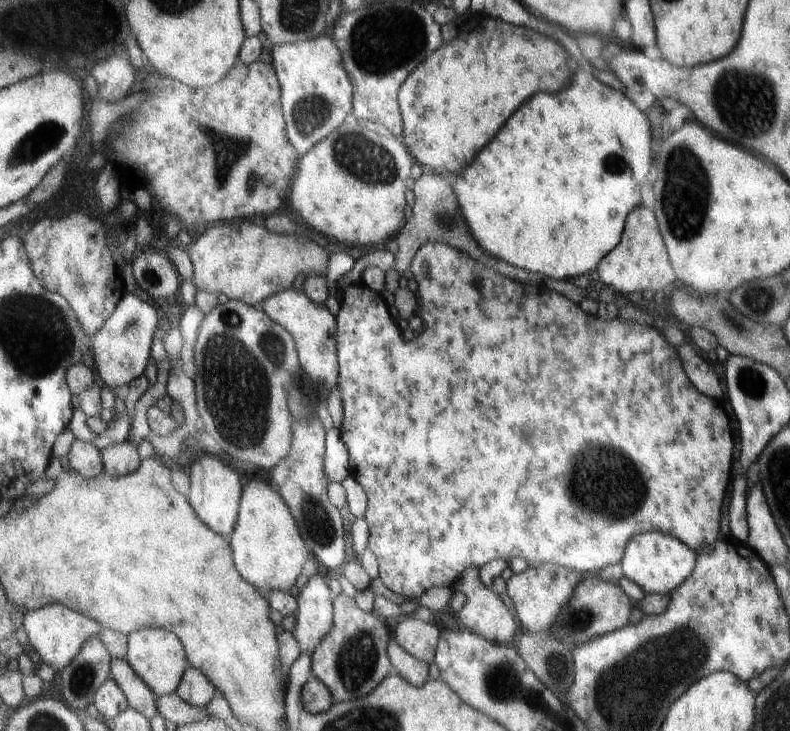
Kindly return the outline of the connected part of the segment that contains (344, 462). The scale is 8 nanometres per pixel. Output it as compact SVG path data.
M334 428L326 434L326 474L332 482L341 483L352 475L350 450L342 438L342 432L341 428Z

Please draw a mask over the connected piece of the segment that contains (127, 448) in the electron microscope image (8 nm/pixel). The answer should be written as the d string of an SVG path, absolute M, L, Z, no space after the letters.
M130 442L114 443L101 450L105 458L106 473L112 478L120 478L141 469L143 459L138 447Z

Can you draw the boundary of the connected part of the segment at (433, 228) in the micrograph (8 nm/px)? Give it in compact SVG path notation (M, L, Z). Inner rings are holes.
M440 173L423 174L412 187L412 204L414 207L414 214L407 221L407 224L400 233L397 234L396 240L399 245L399 252L396 254L395 268L401 273L408 268L413 269L412 263L415 256L420 252L420 249L429 242L441 242L449 244L453 247L458 247L460 250L466 251L468 254L473 255L475 259L486 264L492 270L498 270L500 274L506 274L508 278L514 278L518 282L526 284L543 285L545 277L536 272L526 272L520 268L504 264L496 258L492 258L488 252L484 252L484 248L478 244L478 240L474 238L468 226L468 220L460 208L460 200L456 196L456 192L451 183L451 179Z

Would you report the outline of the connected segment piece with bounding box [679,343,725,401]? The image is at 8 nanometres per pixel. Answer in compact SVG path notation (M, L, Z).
M684 343L679 348L682 360L685 362L686 372L694 381L694 386L706 396L722 400L725 396L722 384L714 369L700 358L700 353L695 352L692 346Z

